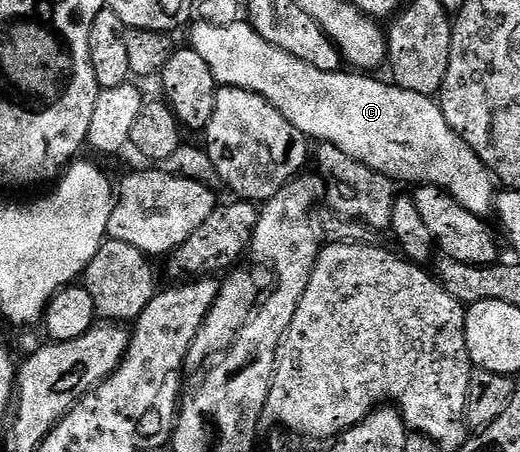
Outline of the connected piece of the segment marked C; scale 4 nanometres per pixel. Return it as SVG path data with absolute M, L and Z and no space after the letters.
M199 21L190 31L190 50L201 53L219 87L236 87L265 97L308 140L336 146L392 181L437 187L473 215L492 214L491 172L445 121L432 96L382 83L367 73L317 69L269 45L247 21L220 27Z

